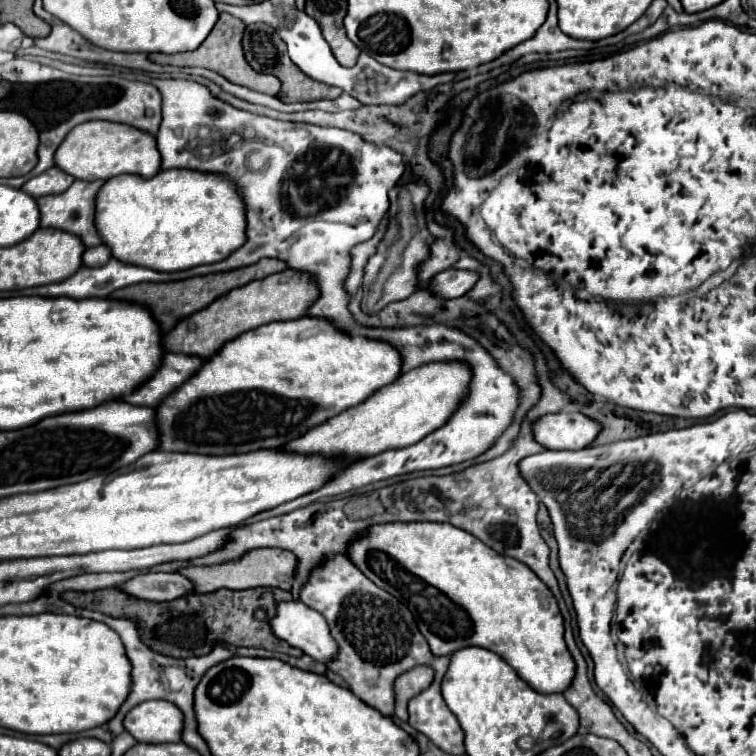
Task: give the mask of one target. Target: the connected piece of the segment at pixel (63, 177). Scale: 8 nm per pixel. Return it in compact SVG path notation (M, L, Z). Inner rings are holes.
M52 167L48 171L44 171L42 175L32 177L28 183L22 185L22 189L32 195L32 197L42 197L42 195L54 195L54 193L62 193L70 183L74 183L74 177L64 173L58 167Z

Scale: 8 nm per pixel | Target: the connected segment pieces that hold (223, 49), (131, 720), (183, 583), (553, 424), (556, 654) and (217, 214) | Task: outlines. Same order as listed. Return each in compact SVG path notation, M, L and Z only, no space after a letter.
M220 13L220 19L218 23L214 25L214 29L210 31L210 35L206 37L206 41L196 49L196 51L190 51L190 53L176 53L176 55L162 55L162 53L152 53L148 55L154 63L162 63L162 65L180 65L180 67L206 67L206 69L212 69L220 75L224 75L228 81L232 83L238 83L238 85L244 85L244 87L250 87L252 91L260 91L260 93L266 93L266 95L278 95L280 91L280 81L278 77L274 75L262 75L262 73L254 73L254 69L250 69L248 61L244 59L244 53L242 53L242 33L244 33L244 23L228 13Z
M144 701L126 715L124 727L140 743L178 743L182 711L170 701Z
M144 573L122 585L122 591L148 601L174 601L194 591L194 583L180 573Z
M576 409L544 415L534 423L534 437L546 449L584 449L594 443L602 425Z
M388 523L388 525L374 525L374 527L370 527L370 531L362 539L358 539L358 541L354 541L350 545L350 555L348 557L372 583L376 583L378 587L386 589L398 601L408 605L408 609L412 611L412 615L414 615L414 619L418 623L420 633L426 637L426 641L428 641L428 645L430 645L434 655L452 655L452 653L456 653L462 647L476 645L476 647L484 647L488 651L498 653L520 675L520 679L524 679L538 693L544 693L544 695L564 693L572 685L574 675L576 675L576 663L574 663L574 659L572 659L572 655L570 655L570 651L568 651L568 647L564 643L564 619L560 615L558 603L556 603L554 595L550 593L548 585L544 581L540 581L538 575L534 571L530 571L526 565L522 565L520 561L516 561L512 557L498 555L494 549L486 547L482 541L474 539L470 533L466 533L462 529L456 529L456 527L448 525L448 523Z
M166 169L152 179L138 175L118 175L108 179L96 197L96 225L112 255L124 263L142 265L156 271L180 271L230 257L246 243L246 215L238 185L224 173L196 169Z

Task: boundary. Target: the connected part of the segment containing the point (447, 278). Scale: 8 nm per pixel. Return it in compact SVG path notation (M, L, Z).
M448 269L448 271L438 273L438 277L434 277L432 291L444 299L460 297L460 295L466 295L476 285L478 279L480 279L480 275L476 271Z

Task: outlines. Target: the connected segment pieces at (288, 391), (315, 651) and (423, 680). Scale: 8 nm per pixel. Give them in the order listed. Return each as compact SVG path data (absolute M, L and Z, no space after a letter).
M304 315L294 321L274 321L226 343L192 379L158 405L156 417L162 435L158 449L202 455L276 449L338 413L360 405L374 391L394 383L400 373L402 361L398 361L398 349L384 345L380 339L350 335L322 317Z
M302 601L280 603L278 615L270 623L280 639L302 649L306 655L324 665L334 661L338 655L338 643L332 639L326 619Z
M416 665L414 669L410 669L408 673L402 673L396 677L394 681L394 715L402 721L408 719L406 713L406 705L412 697L416 697L422 689L426 689L430 685L430 681L434 679L434 671L428 665Z

